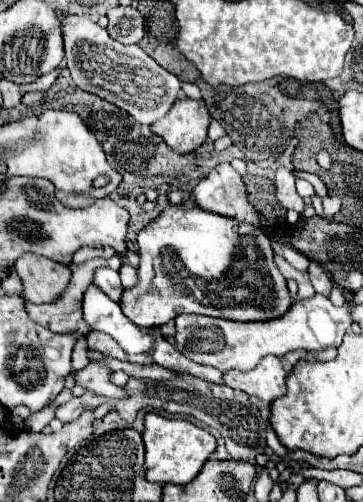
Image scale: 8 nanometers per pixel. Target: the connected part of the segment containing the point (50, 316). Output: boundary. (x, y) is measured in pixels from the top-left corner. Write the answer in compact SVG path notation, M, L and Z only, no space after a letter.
M118 255L110 257L110 259L90 259L90 261L84 261L82 265L74 265L72 263L72 277L70 277L70 283L68 287L62 291L62 295L58 297L58 301L54 303L42 303L42 305L36 305L36 303L26 303L26 311L30 315L30 319L54 333L80 333L82 337L88 337L92 333L92 329L88 327L88 323L84 321L82 317L82 295L86 291L86 287L92 283L94 279L94 273L98 267L110 267L110 269L120 269L122 261Z

